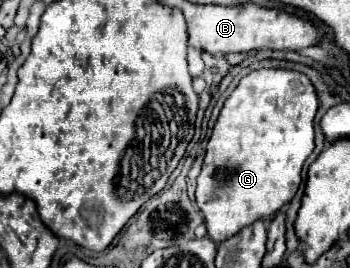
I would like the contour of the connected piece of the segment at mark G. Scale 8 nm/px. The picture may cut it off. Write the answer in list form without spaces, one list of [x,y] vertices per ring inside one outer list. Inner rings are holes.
[[[258,68],[246,74],[234,92],[226,98],[218,122],[208,140],[202,172],[198,176],[196,202],[204,212],[208,236],[220,244],[226,236],[234,236],[246,224],[258,218],[272,220],[278,208],[284,208],[296,194],[302,180],[306,158],[314,150],[314,116],[318,110],[318,94],[308,76],[286,68]]]

